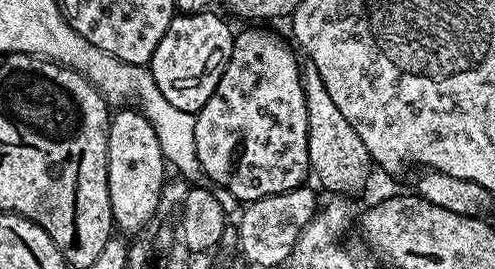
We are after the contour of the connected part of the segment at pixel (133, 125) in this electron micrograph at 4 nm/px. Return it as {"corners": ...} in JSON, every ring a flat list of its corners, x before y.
{"corners":[[121,108,110,117,107,140,107,192,111,196,113,225,122,235,136,236,157,215,167,181,167,163,151,120,136,108]]}

